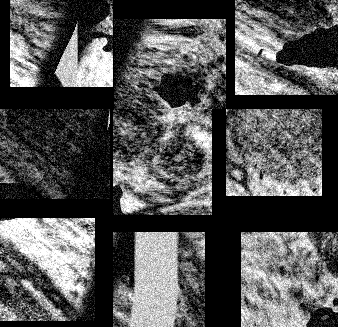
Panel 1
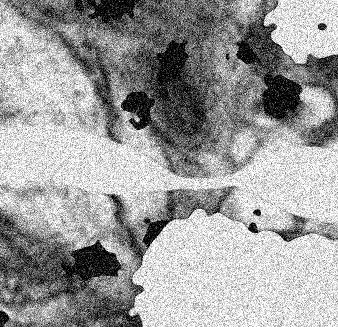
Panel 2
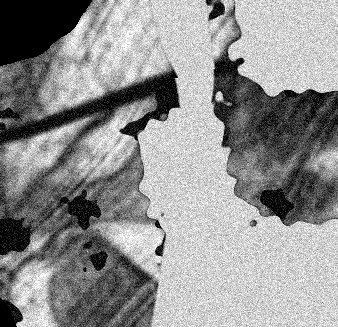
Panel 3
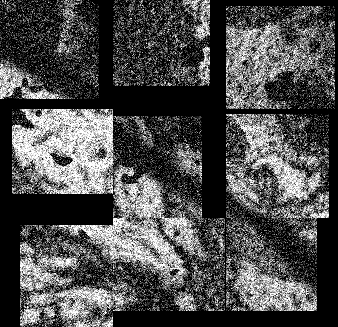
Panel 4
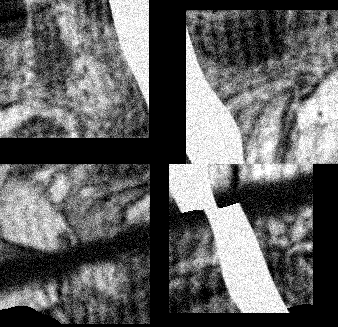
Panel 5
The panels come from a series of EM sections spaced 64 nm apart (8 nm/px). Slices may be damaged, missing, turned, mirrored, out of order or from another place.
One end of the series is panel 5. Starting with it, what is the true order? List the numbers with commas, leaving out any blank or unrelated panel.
5, 2, 3, 4, 1

